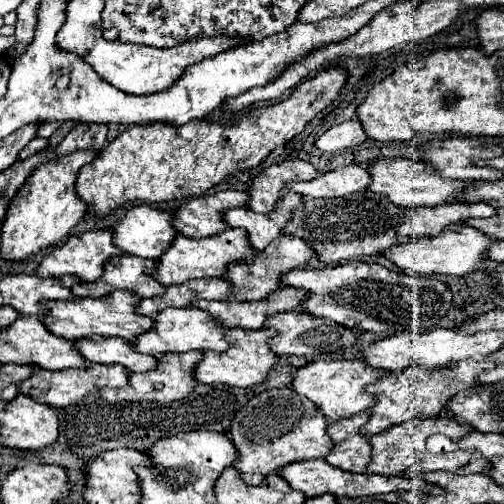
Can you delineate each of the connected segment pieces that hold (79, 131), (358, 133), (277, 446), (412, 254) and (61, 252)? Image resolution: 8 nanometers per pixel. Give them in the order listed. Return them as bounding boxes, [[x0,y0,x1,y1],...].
[[55,123,107,155],[317,119,367,153],[229,389,333,485],[385,225,491,275],[35,229,121,281]]

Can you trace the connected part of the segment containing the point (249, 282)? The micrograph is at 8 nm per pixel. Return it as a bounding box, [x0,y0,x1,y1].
[225,235,315,301]

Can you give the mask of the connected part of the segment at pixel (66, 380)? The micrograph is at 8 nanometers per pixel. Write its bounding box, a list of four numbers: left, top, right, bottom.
[19,365,129,407]

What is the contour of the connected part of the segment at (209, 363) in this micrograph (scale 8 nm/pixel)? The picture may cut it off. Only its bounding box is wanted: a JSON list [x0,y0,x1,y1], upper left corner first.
[195,327,277,387]

